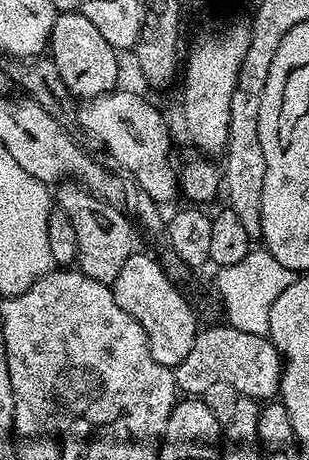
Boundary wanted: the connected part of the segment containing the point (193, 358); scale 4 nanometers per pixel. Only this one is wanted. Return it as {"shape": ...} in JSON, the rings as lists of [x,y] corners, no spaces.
{"shape":[[[222,324],[200,329],[192,351],[174,367],[174,372],[176,389],[187,396],[201,396],[212,384],[230,384],[240,397],[267,402],[278,395],[283,363],[279,350],[267,336],[248,334]]]}

